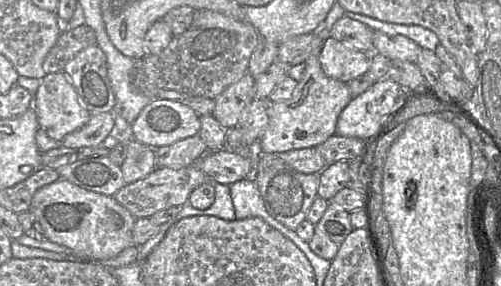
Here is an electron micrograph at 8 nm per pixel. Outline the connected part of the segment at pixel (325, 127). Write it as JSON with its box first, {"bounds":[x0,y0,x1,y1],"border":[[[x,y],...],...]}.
{"bounds":[258,49,353,153],"border":[[[317,49],[317,51],[314,51],[306,60],[305,60],[305,68],[303,71],[303,75],[300,81],[298,81],[292,97],[289,100],[285,101],[279,101],[279,102],[273,102],[271,108],[270,108],[270,115],[269,115],[269,123],[261,135],[259,141],[258,141],[258,149],[266,152],[266,153],[282,153],[287,152],[289,150],[296,150],[296,149],[305,149],[310,147],[317,147],[319,144],[322,144],[325,142],[328,138],[336,134],[336,124],[339,115],[343,111],[343,109],[350,103],[350,101],[353,99],[349,88],[346,83],[341,82],[339,80],[333,79],[328,77],[321,69],[319,61],[318,61],[318,55],[320,53],[320,49]]]}

